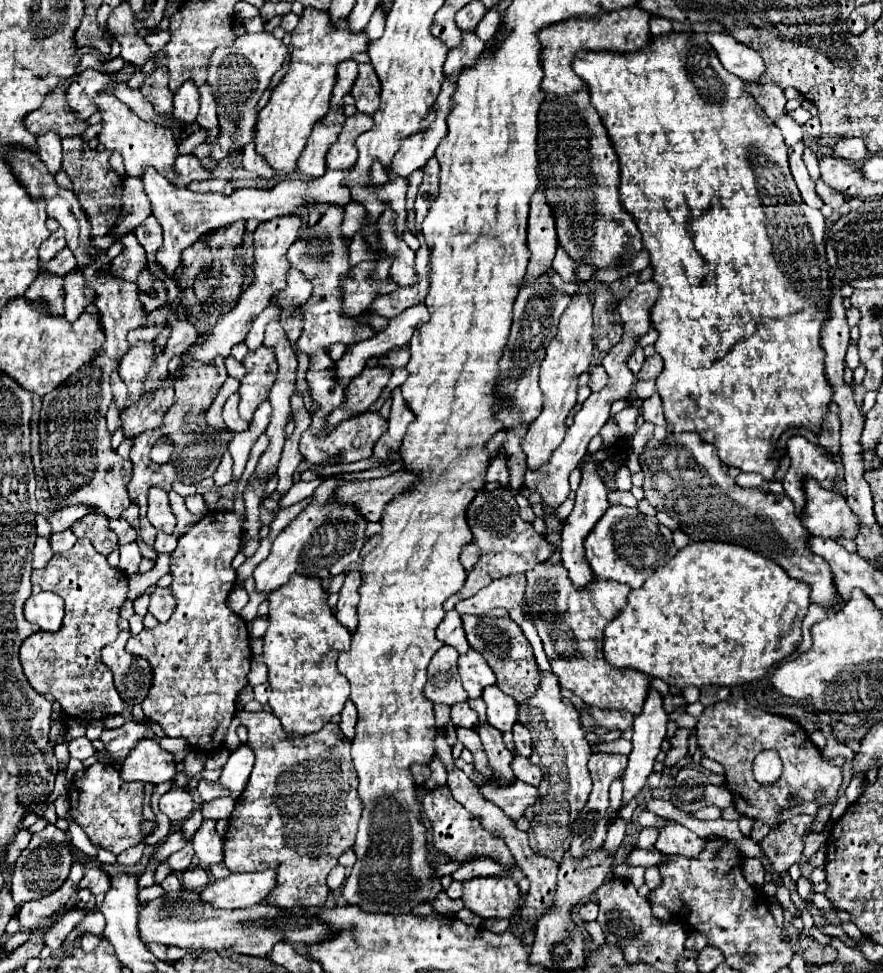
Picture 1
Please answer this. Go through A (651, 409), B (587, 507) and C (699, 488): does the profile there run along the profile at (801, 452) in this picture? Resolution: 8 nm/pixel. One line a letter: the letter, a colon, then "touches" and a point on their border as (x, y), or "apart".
A: apart
B: apart
C: touches (793, 504)

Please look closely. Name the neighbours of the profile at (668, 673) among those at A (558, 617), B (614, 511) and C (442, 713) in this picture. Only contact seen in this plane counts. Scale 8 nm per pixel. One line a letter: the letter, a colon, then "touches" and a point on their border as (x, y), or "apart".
A: touches (603, 645)
B: touches (655, 571)
C: apart

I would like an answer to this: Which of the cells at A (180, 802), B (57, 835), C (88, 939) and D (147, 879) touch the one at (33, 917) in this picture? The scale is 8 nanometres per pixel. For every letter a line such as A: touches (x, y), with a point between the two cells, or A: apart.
A: apart
B: touches (54, 890)
C: apart
D: apart

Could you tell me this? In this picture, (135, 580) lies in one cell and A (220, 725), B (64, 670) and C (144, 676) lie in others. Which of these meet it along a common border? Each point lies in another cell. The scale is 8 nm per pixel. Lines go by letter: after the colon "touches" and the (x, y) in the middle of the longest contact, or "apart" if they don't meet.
A: touches (169, 563)
B: touches (127, 587)
C: apart

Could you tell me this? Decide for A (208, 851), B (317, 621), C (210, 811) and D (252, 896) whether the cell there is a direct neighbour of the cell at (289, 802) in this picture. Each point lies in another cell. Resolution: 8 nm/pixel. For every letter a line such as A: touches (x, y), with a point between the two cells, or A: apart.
A: touches (222, 849)
B: touches (295, 735)
C: touches (232, 810)
D: touches (259, 871)

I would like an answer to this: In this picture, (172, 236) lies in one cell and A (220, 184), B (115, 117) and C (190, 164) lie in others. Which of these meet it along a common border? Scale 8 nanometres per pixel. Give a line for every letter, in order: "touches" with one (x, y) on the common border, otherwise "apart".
A: touches (210, 191)
B: touches (157, 172)
C: touches (178, 185)

